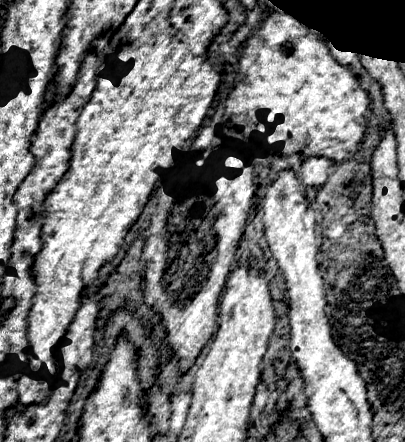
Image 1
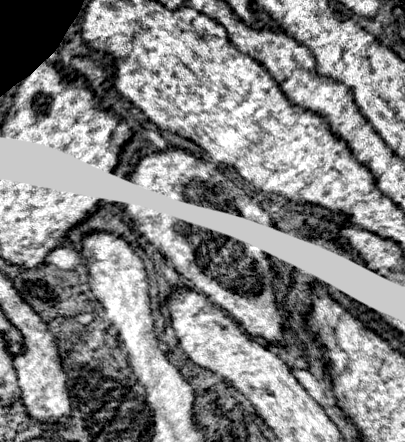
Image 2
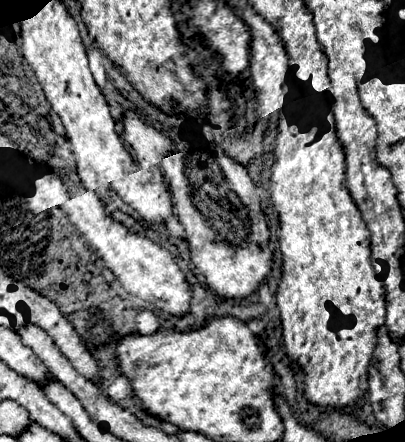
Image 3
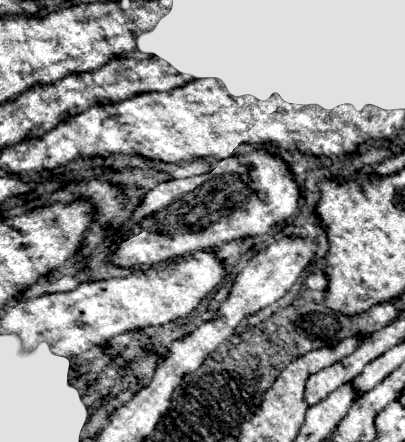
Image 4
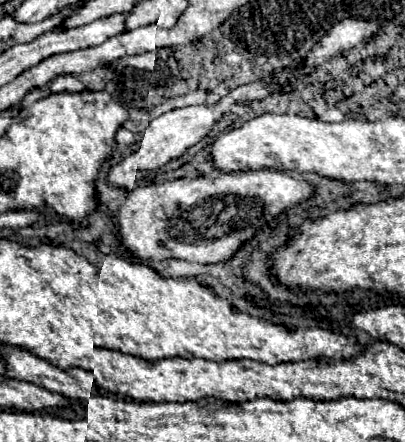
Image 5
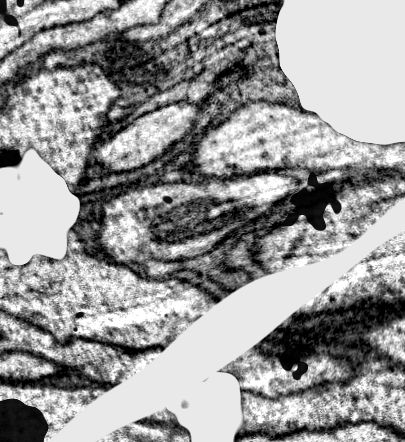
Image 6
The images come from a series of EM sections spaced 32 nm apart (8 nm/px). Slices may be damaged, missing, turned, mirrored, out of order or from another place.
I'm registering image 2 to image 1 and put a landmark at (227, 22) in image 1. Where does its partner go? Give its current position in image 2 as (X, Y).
(87, 40)

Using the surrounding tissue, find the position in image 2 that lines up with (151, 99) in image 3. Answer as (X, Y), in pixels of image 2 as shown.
(298, 319)

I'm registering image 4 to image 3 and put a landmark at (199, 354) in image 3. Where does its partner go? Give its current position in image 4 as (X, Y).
(348, 238)

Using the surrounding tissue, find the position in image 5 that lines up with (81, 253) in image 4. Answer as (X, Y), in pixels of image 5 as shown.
(313, 220)

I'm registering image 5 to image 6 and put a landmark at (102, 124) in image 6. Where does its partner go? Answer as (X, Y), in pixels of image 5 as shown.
(110, 148)

